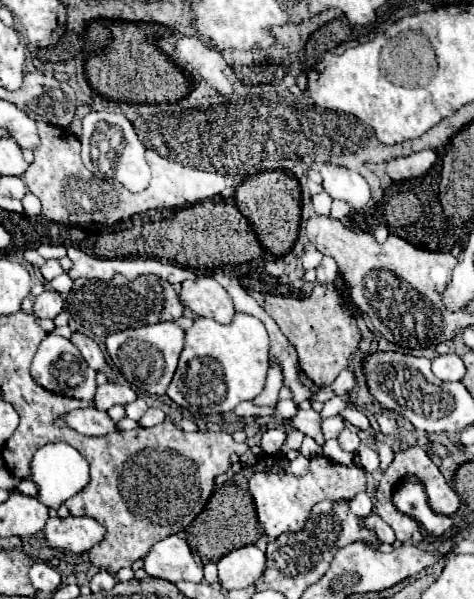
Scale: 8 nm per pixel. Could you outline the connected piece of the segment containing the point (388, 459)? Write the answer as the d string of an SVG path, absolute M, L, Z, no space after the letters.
M378 442L378 444L376 444L376 450L380 452L380 462L382 462L382 464L380 464L380 470L386 472L388 466L392 464L392 460L394 460L394 452L392 452L390 446L386 446L384 442Z

